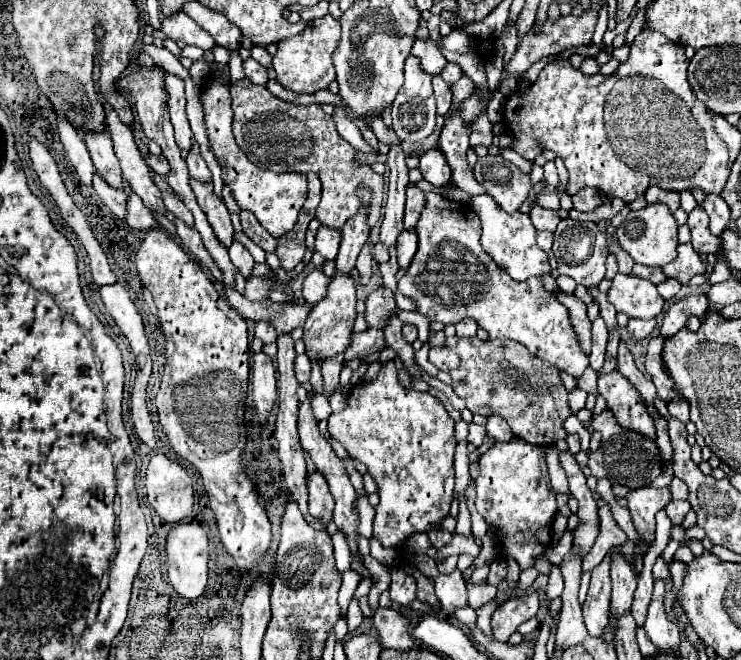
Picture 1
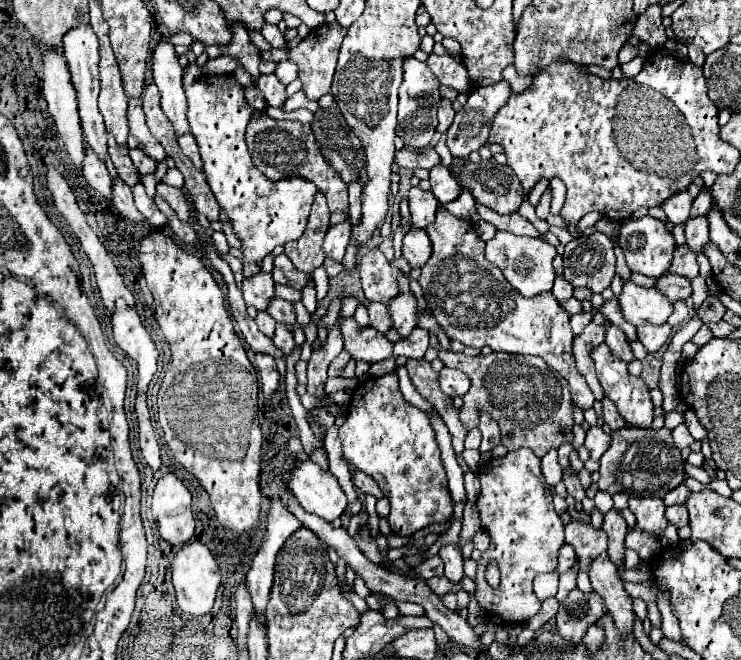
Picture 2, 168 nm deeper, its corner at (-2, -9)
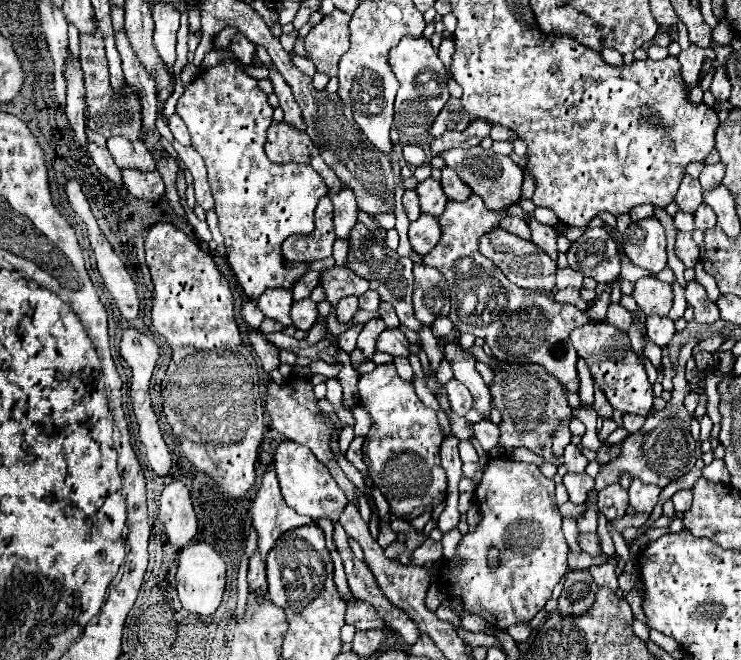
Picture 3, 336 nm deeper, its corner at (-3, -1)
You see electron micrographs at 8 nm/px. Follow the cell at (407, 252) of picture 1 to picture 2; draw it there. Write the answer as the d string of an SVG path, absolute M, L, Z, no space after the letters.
M409 230L403 238L403 258L411 268L421 268L431 256L431 242L425 230Z

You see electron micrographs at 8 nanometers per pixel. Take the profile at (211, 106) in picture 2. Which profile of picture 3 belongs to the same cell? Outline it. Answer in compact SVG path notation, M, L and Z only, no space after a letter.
M228 58L214 68L200 72L200 76L186 86L184 96L176 104L176 114L188 126L192 148L204 158L208 168L214 212L218 216L218 228L226 246L226 260L238 280L238 286L250 300L260 298L270 288L292 290L292 286L306 274L308 262L290 264L284 260L282 242L292 234L310 236L314 232L314 210L318 200L326 194L324 180L310 166L294 162L272 164L264 154L262 142L266 142L266 130L272 124L272 112L274 110L268 104L268 96L258 88L258 82L250 78L238 62Z

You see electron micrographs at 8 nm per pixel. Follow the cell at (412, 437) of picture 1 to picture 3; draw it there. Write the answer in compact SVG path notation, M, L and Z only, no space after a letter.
M382 364L382 366L376 366L372 372L362 374L360 382L358 382L358 392L360 392L362 406L372 416L372 428L362 446L364 462L368 466L370 478L374 480L374 484L380 488L380 492L388 500L390 512L396 518L412 520L418 514L422 514L424 510L436 508L446 498L446 472L442 470L442 464L440 464L440 444L442 444L444 432L438 424L436 410L426 408L418 400L418 396L414 392L414 384L402 380L396 374L394 364Z

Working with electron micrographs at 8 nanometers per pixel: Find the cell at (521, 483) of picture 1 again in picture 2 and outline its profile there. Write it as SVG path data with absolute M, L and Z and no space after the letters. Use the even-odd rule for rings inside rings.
M519 448L511 450L503 458L493 458L491 462L479 468L479 480L481 480L481 494L477 500L477 510L481 514L481 526L483 530L487 530L491 538L491 546L487 552L481 554L481 562L477 564L475 596L489 616L501 616L503 622L525 622L531 616L535 616L541 608L541 602L533 592L533 578L539 572L557 570L557 552L565 542L563 524L554 509L552 495L547 488L545 478L541 478L541 460L533 454L533 450ZM491 562L495 562L501 572L501 582L497 588L491 588L485 580L485 570Z

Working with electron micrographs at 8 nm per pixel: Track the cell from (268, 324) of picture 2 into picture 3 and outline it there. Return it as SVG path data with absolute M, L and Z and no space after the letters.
M248 300L242 304L242 320L246 322L246 326L250 330L256 330L262 324L262 318L264 318L264 314L258 310L254 300Z

